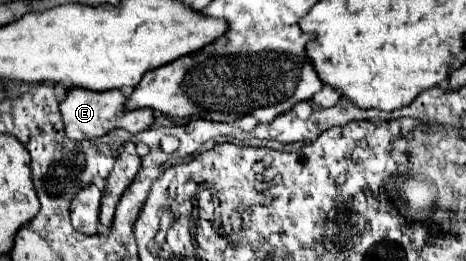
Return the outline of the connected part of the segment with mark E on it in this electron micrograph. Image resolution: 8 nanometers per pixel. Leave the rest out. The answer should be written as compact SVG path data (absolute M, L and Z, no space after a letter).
M71 88L67 92L67 98L61 102L61 116L65 124L65 134L71 140L85 140L85 138L97 138L107 134L113 128L125 128L129 132L141 132L147 130L153 124L153 110L141 108L141 110L125 110L125 96L119 90L105 90L105 92L85 92L83 88Z

